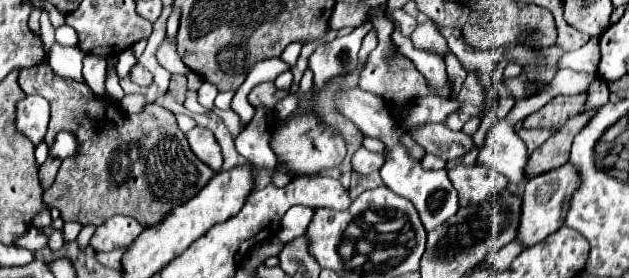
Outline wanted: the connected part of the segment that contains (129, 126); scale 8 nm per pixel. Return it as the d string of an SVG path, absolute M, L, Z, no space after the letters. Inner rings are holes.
M42 60L34 64L32 68L24 68L18 74L18 84L24 94L32 92L42 92L40 96L48 100L50 104L50 121L44 137L45 142L50 147L56 135L62 130L70 130L76 136L78 150L76 156L64 158L62 166L58 170L58 176L52 184L52 188L44 190L44 204L48 208L58 208L60 218L64 222L80 222L82 226L100 226L114 214L122 216L132 216L146 228L160 222L170 210L176 206L188 202L192 196L200 192L202 186L214 176L214 172L200 162L194 152L190 150L186 136L178 130L178 124L174 120L172 112L166 112L166 108L148 104L142 114L124 114L116 110L116 102L110 98L98 98L90 92L90 88L84 82L76 82L72 78L62 78L52 72L48 66L48 60Z

